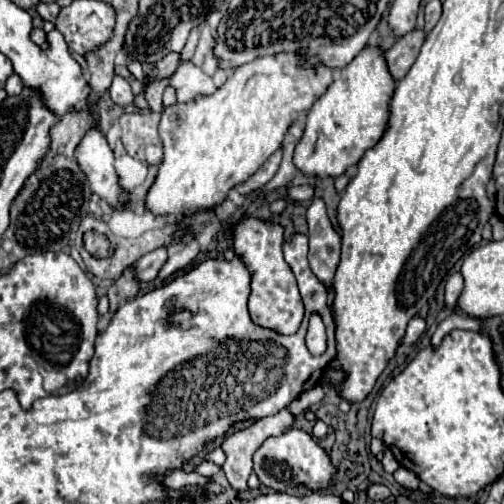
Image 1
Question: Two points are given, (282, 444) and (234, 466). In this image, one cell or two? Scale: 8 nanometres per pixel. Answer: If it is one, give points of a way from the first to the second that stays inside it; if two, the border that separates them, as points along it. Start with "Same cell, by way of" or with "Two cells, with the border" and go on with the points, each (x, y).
Two cells, with the border (254, 472), (252, 456), (259, 449), (260, 444), (263, 444), (263, 441), (269, 437), (281, 435), (281, 433), (284, 433), (293, 426)

